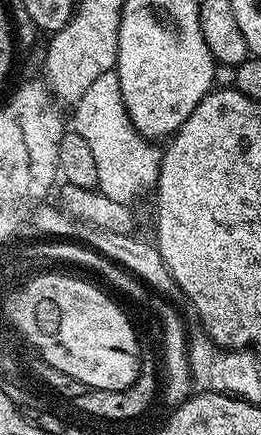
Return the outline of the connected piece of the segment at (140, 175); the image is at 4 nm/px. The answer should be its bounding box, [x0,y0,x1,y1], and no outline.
[73,71,161,204]

